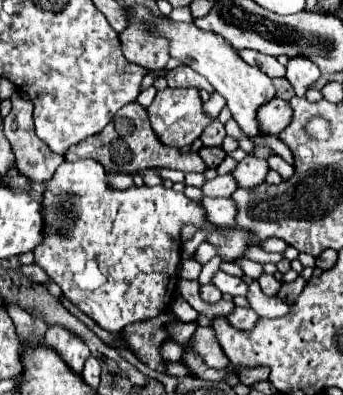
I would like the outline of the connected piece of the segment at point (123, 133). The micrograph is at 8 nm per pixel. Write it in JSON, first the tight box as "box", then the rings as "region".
{"box":[66,103,206,173],"region":[[[130,103],[124,105],[116,115],[114,121],[110,121],[110,125],[106,125],[106,129],[94,137],[88,137],[84,141],[80,141],[78,145],[70,147],[66,157],[66,161],[76,161],[76,159],[94,159],[98,161],[108,173],[138,173],[150,167],[168,167],[168,169],[182,169],[182,171],[196,171],[196,173],[204,173],[206,165],[200,159],[200,155],[194,153],[180,153],[174,147],[166,147],[158,141],[158,137],[154,135],[150,121],[148,121],[148,113],[146,109],[142,109],[138,103]]]}

